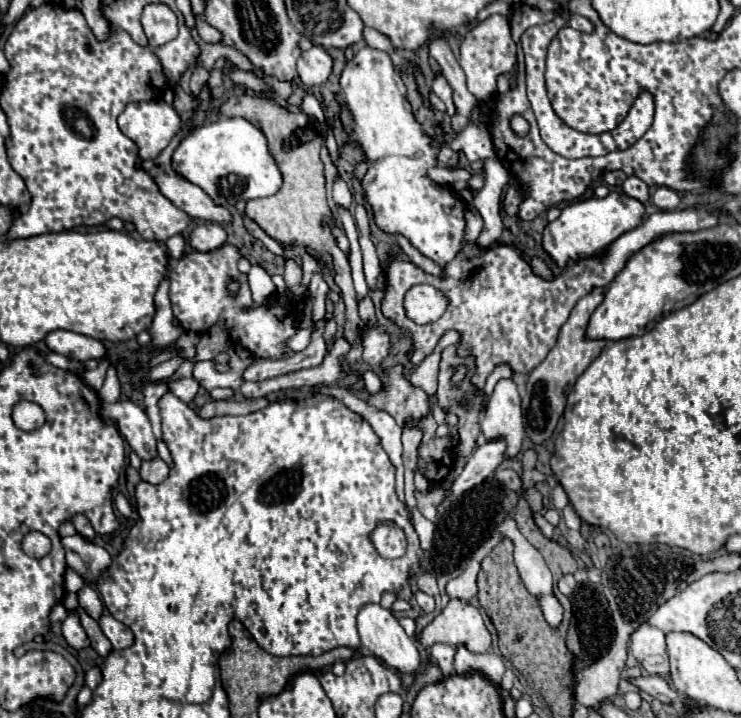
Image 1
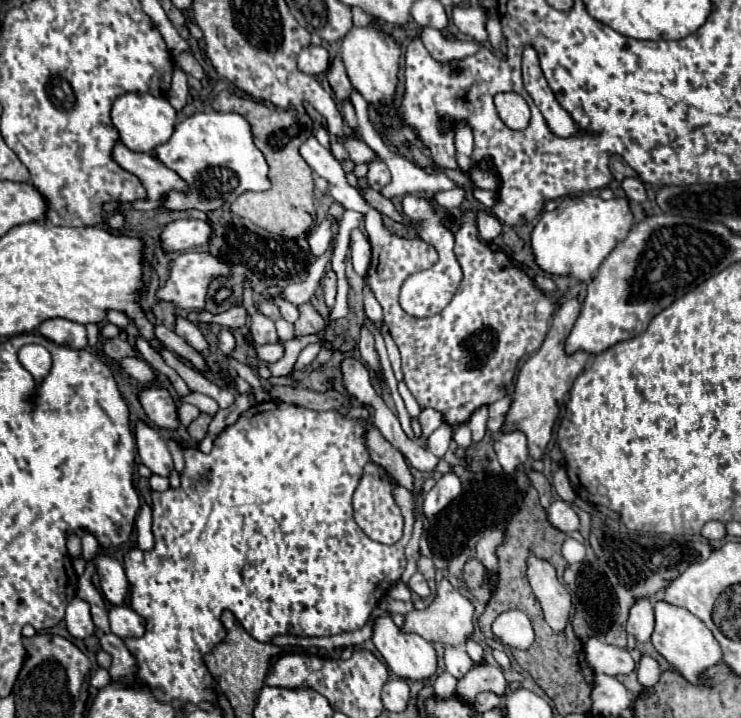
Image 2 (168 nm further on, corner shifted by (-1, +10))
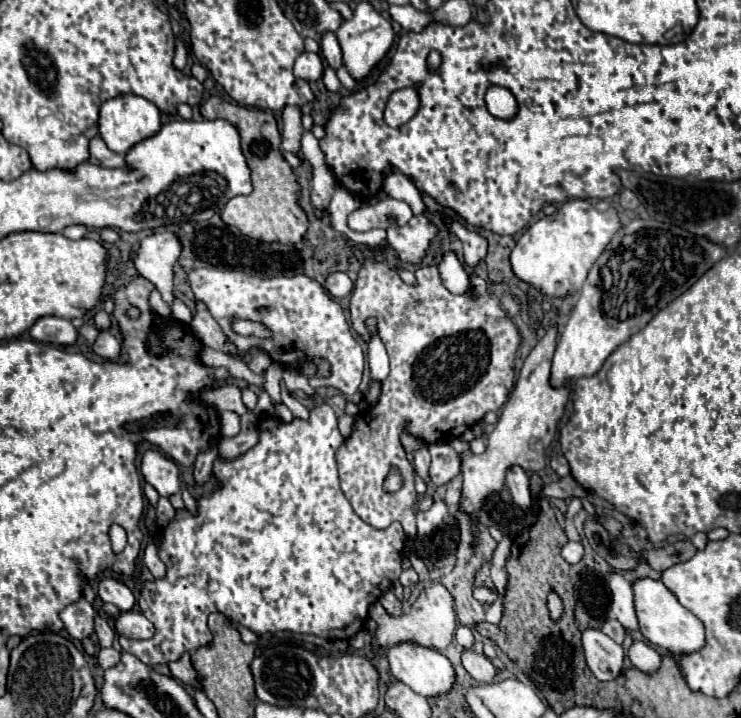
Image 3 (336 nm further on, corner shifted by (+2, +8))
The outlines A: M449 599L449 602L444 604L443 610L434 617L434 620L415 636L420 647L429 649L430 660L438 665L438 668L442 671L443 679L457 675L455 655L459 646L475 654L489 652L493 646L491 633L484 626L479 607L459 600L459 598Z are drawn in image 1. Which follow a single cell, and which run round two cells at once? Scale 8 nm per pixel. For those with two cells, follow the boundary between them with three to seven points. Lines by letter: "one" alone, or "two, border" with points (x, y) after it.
A: two, border (429, 649), (438, 642), (448, 643), (456, 649)

